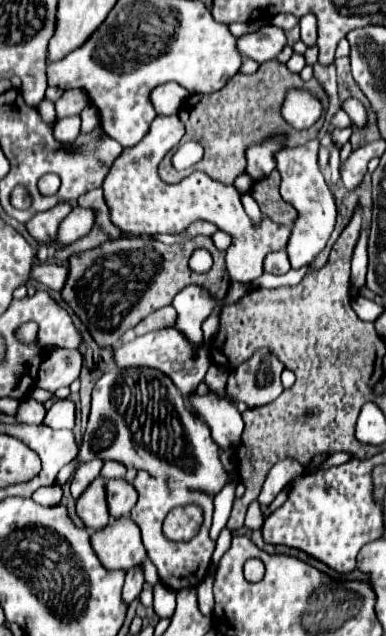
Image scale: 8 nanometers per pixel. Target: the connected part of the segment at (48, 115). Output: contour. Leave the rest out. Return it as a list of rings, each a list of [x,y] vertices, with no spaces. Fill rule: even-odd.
[[[42,100],[42,102],[38,104],[38,110],[40,110],[40,114],[42,114],[44,122],[54,122],[54,120],[56,120],[54,102],[50,102],[50,100]]]

